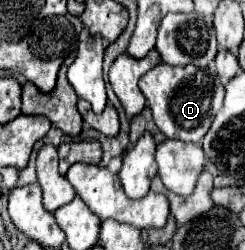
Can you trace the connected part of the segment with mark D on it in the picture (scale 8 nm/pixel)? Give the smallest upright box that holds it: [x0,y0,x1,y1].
[140,62,224,142]

